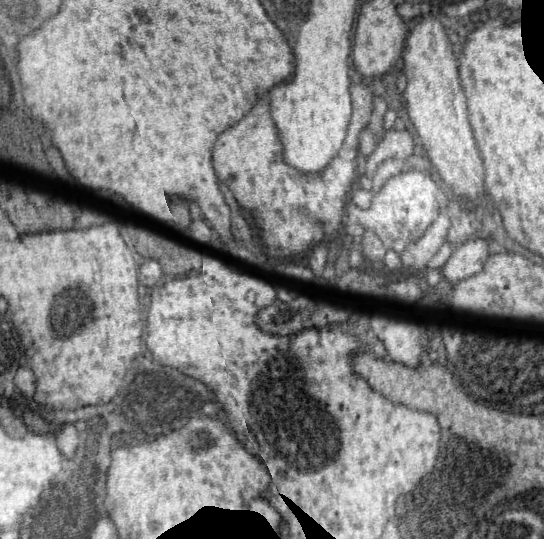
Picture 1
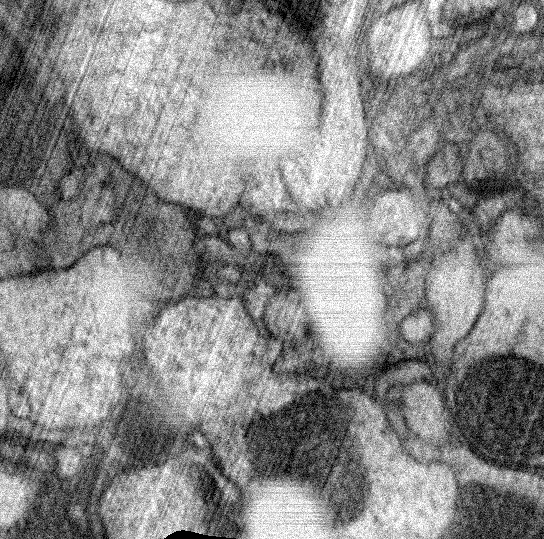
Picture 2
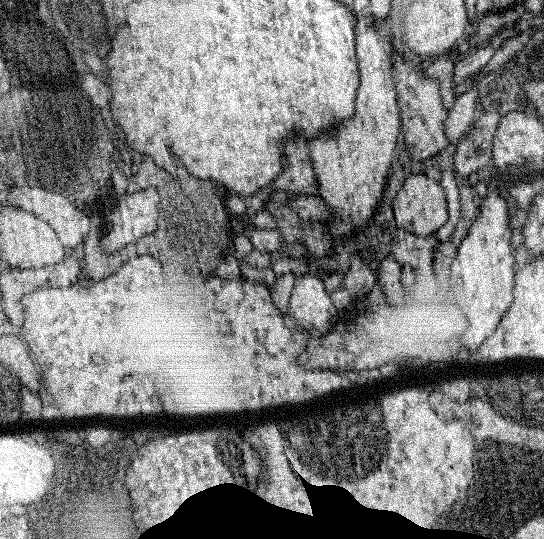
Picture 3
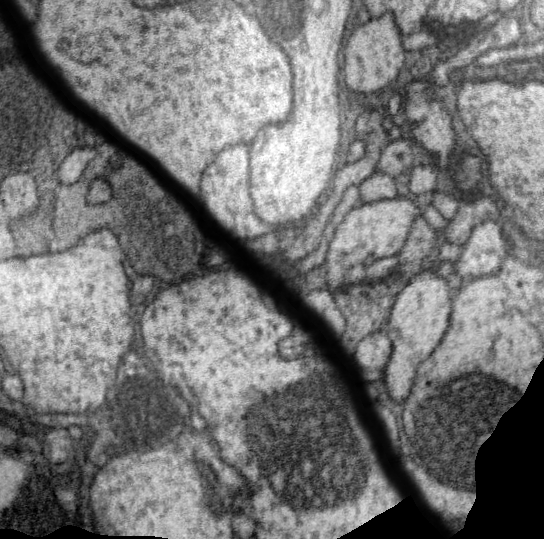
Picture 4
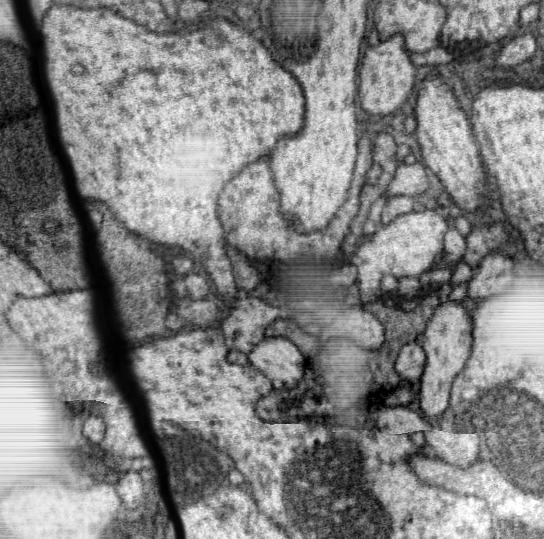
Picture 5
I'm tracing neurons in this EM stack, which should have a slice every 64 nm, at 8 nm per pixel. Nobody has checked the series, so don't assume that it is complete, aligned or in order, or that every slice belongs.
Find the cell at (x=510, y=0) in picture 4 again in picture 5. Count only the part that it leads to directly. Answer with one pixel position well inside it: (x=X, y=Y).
(x=529, y=14)

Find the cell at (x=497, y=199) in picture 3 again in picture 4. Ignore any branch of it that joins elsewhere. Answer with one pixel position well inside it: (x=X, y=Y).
(x=420, y=316)

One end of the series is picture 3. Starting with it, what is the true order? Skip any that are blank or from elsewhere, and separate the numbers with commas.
3, 2, 4, 5, 1

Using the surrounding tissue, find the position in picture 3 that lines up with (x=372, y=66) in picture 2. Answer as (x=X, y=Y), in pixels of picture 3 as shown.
(x=406, y=48)

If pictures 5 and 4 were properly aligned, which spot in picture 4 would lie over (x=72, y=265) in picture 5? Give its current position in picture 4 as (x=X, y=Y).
(x=32, y=230)

